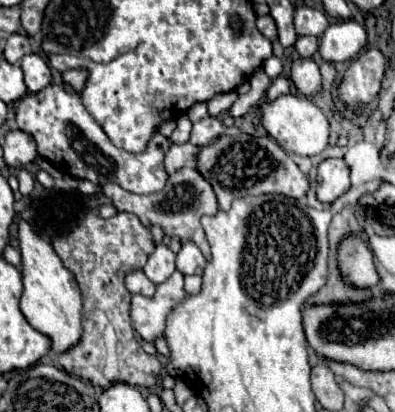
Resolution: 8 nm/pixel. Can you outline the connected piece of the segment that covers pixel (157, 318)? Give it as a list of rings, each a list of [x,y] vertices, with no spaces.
[[[174,271],[168,281],[160,283],[152,299],[144,295],[132,295],[130,317],[136,333],[148,343],[164,337],[164,323],[168,319],[168,311],[172,311],[172,307],[176,307],[176,303],[182,303],[186,297],[188,293],[184,289],[184,277],[180,271]]]

